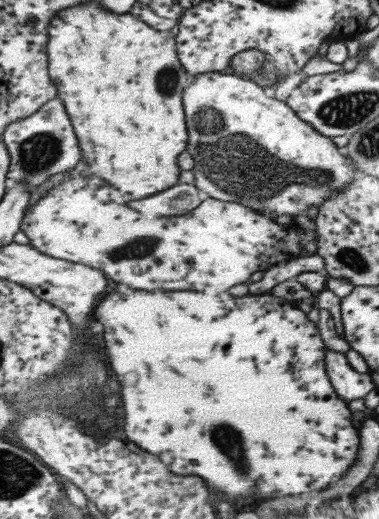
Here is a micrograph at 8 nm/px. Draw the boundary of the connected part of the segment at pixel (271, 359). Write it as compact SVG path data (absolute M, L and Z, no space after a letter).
M135 291L135 293L111 293L99 307L97 319L105 325L105 343L113 371L123 385L123 405L125 405L125 435L129 441L139 443L145 451L159 455L171 471L177 475L197 475L207 481L211 491L223 495L263 495L265 499L275 495L291 493L309 493L327 487L339 479L357 459L359 451L359 434L351 422L351 410L345 400L339 398L327 377L324 364L322 339L316 325L307 320L306 314L292 307L291 303L269 295L241 295L231 297L225 293L215 295L210 292L197 291Z

